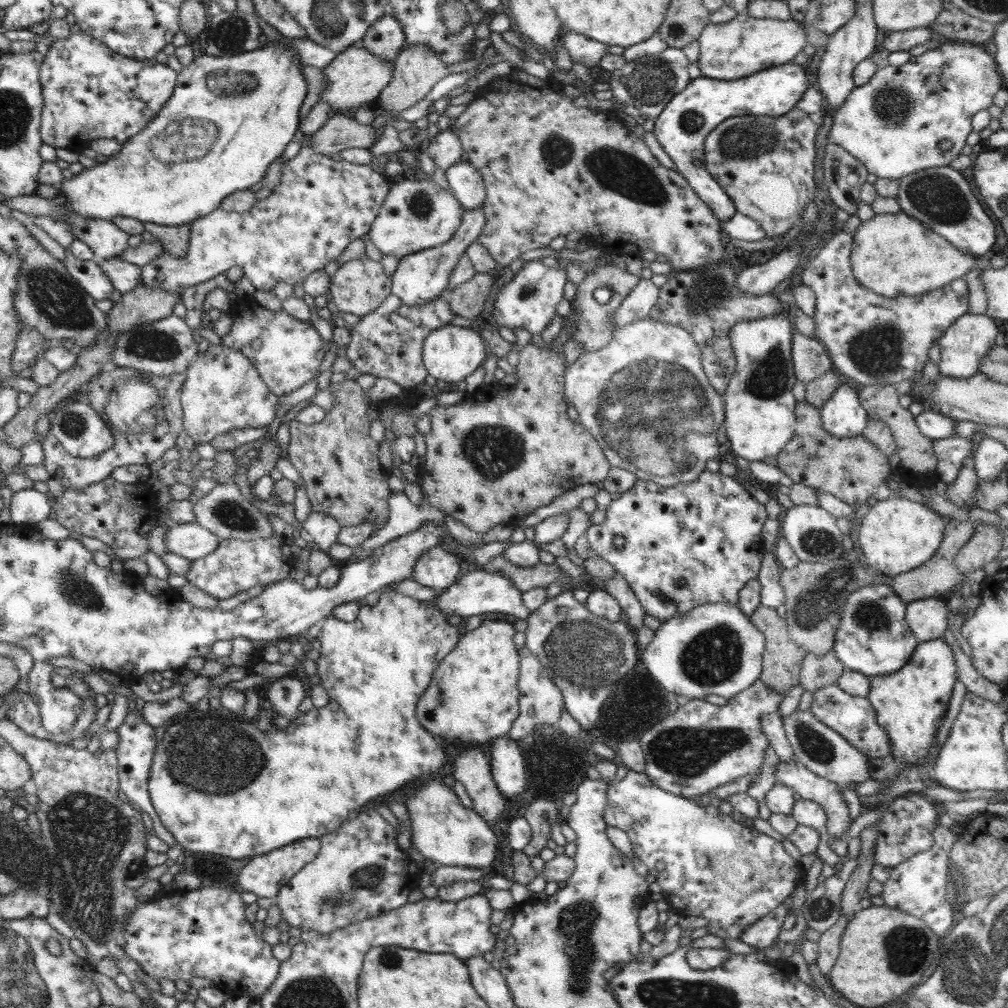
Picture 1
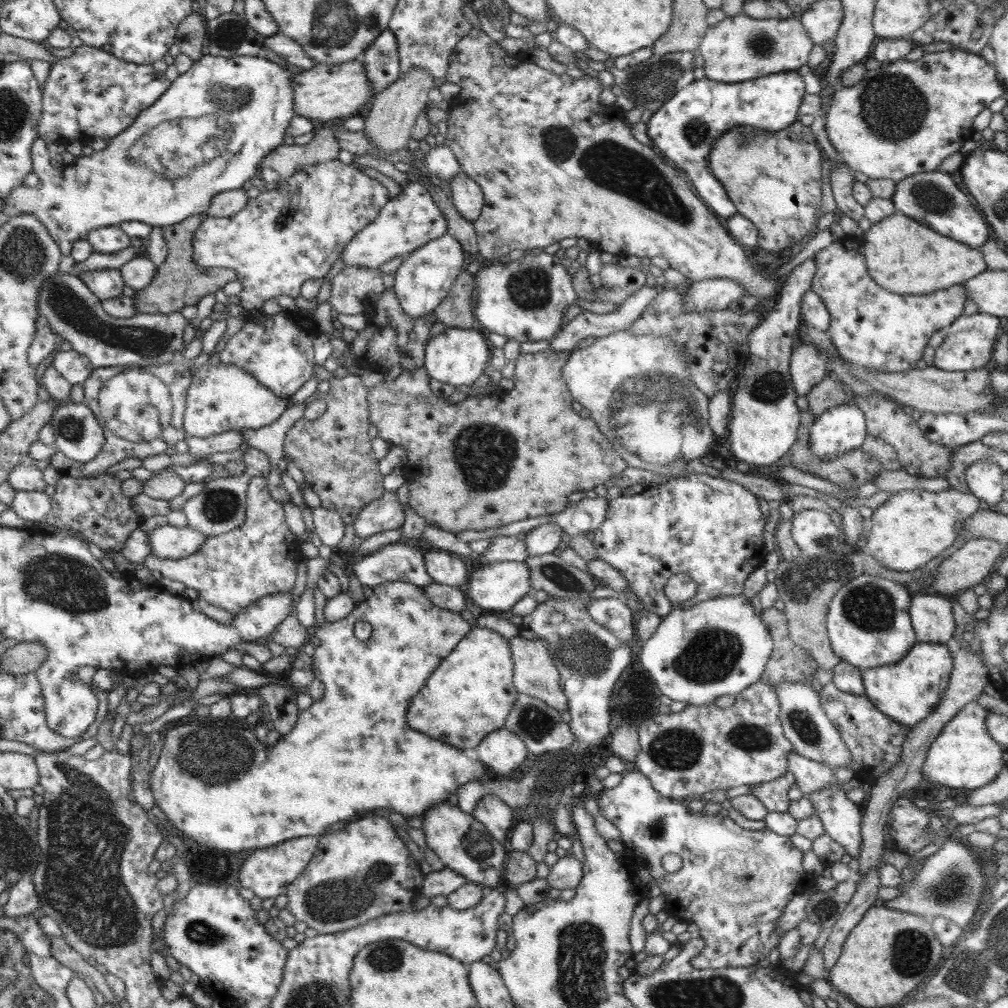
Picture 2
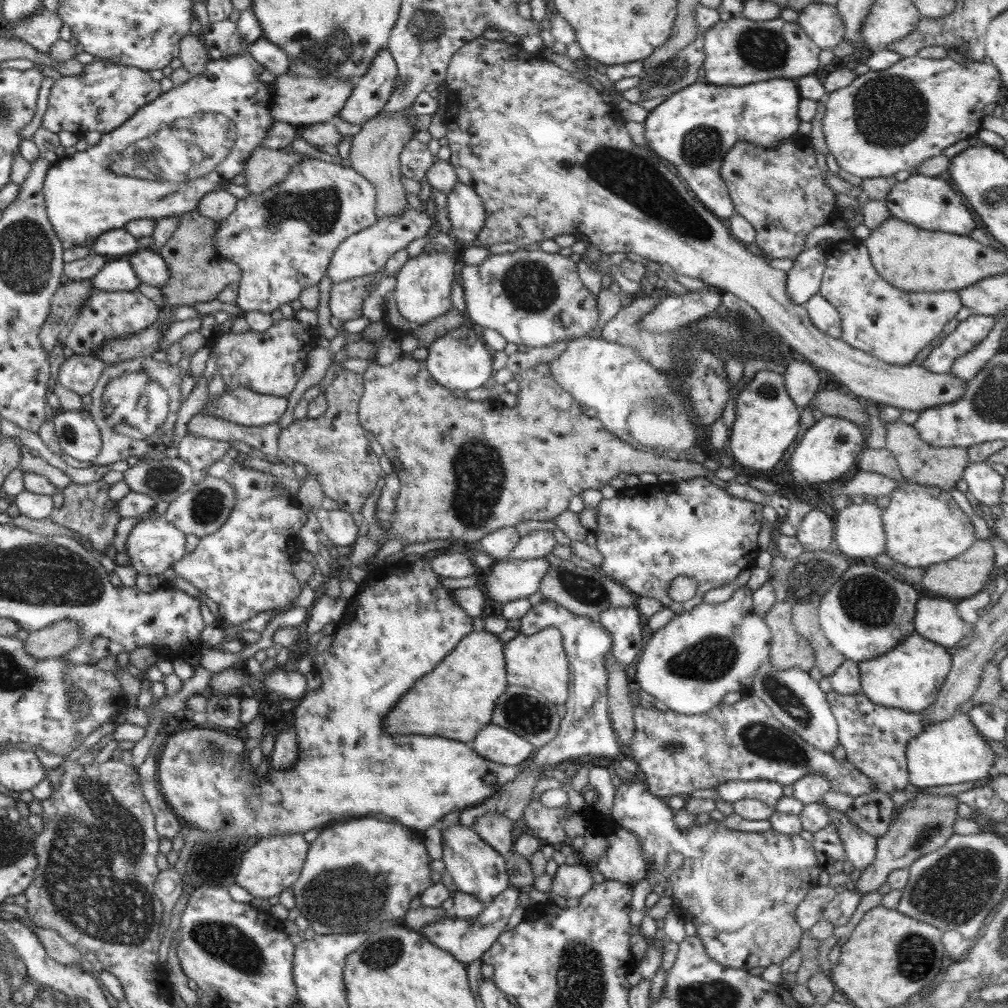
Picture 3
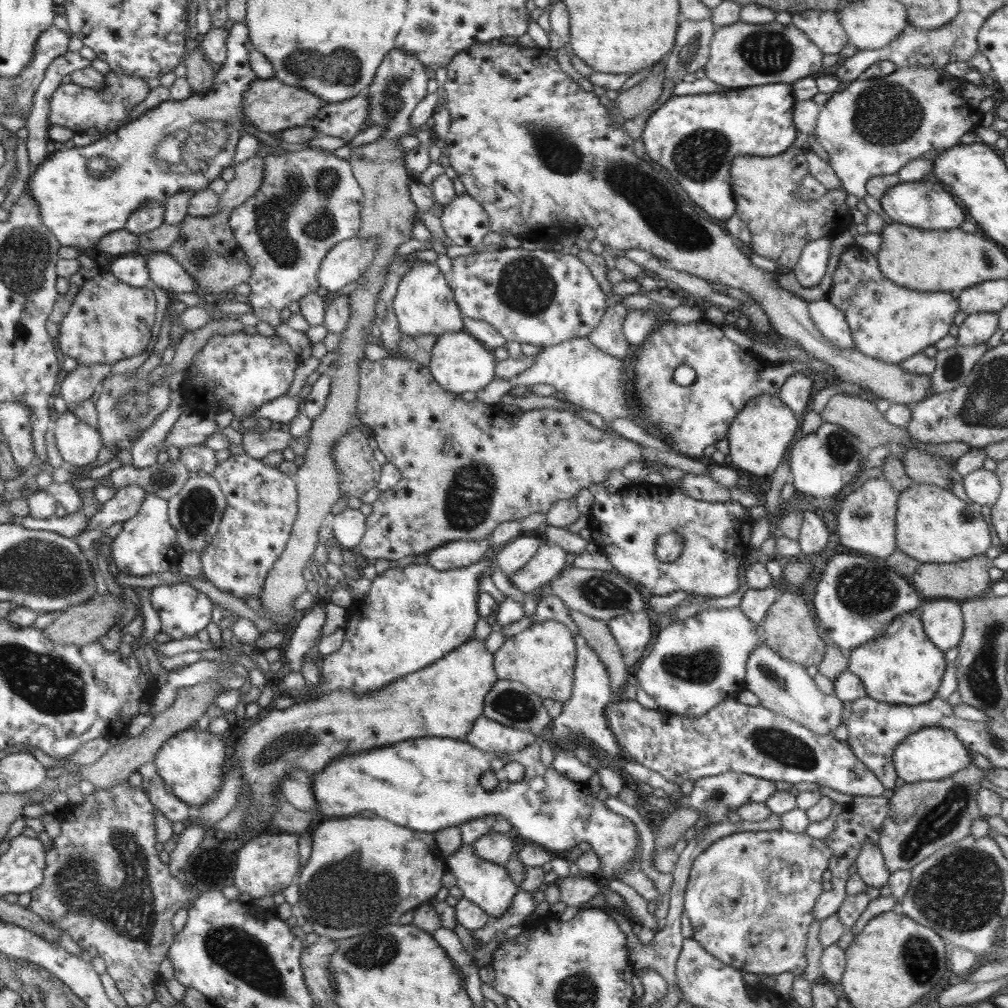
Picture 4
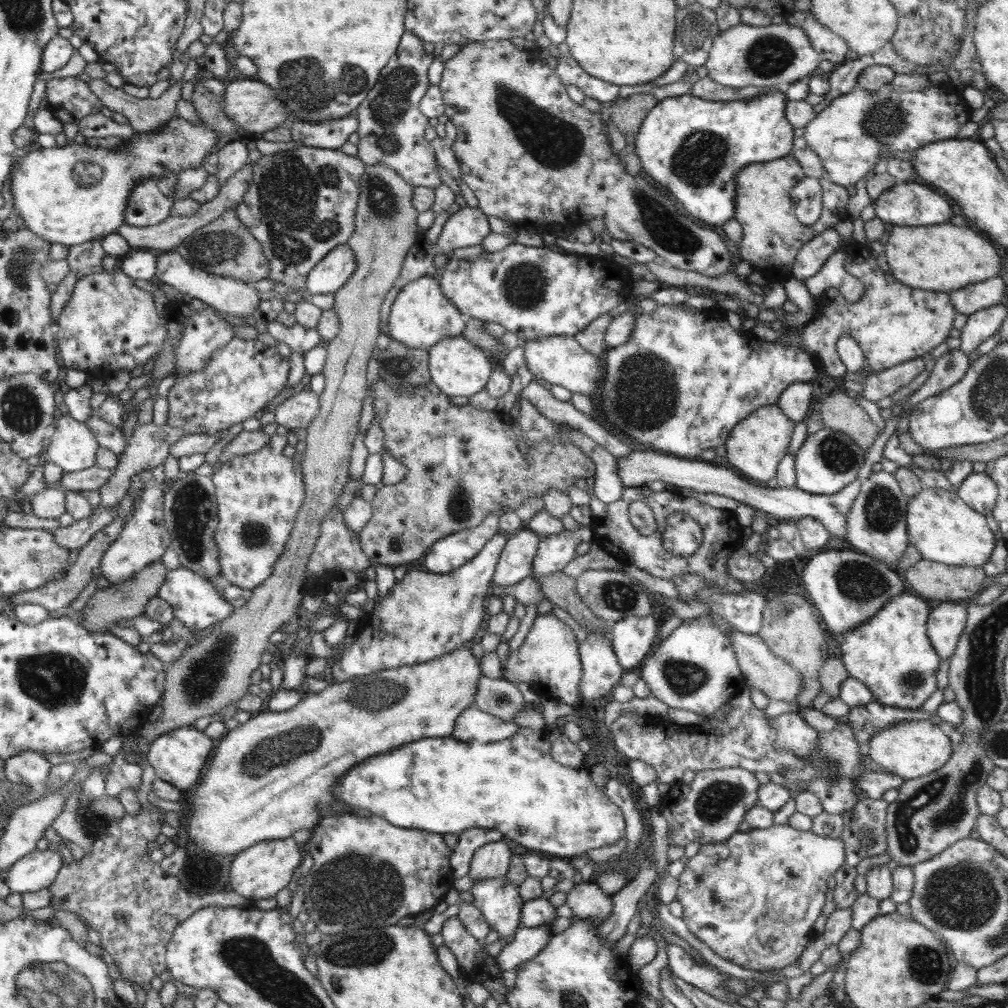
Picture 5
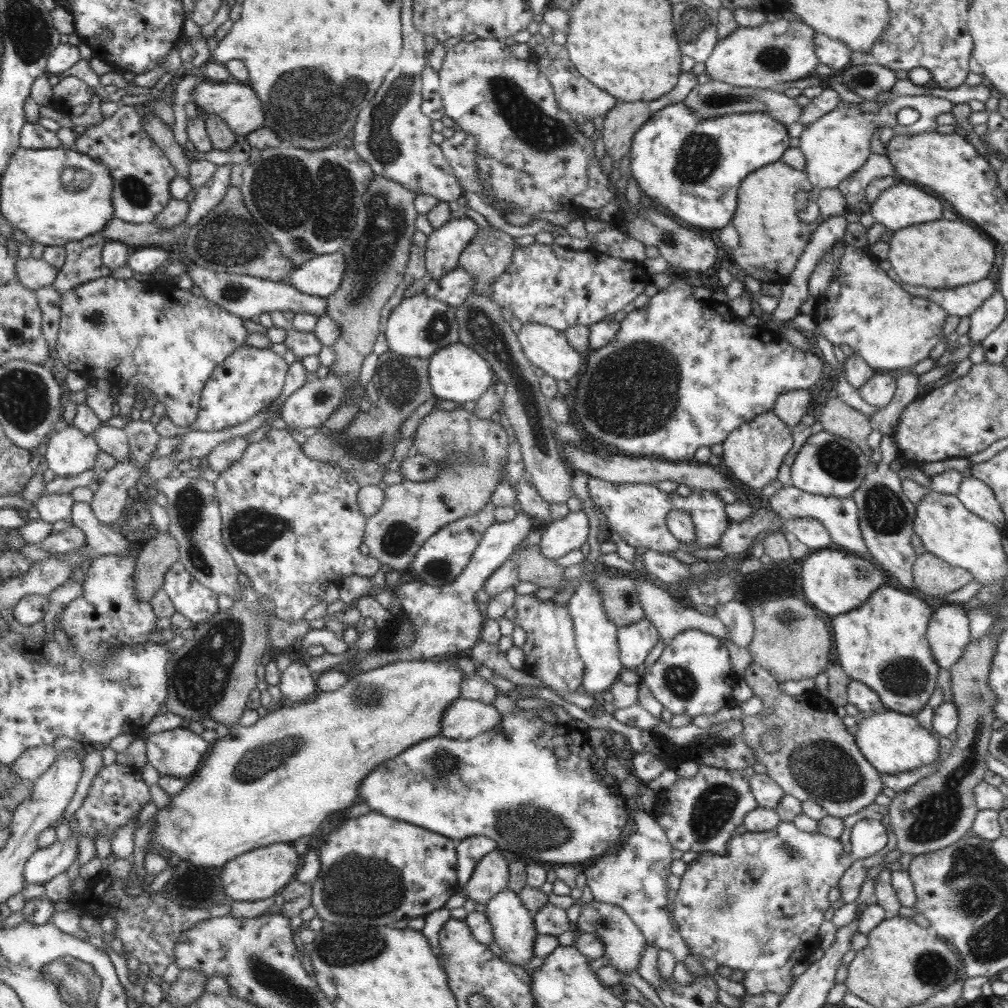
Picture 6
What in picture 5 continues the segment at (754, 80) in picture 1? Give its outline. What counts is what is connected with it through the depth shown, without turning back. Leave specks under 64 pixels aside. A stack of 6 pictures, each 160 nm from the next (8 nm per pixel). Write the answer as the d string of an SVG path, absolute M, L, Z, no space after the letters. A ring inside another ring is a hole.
M805 81L789 84L785 93L770 91L746 100L709 101L694 95L666 97L650 109L636 134L635 152L640 158L642 171L647 176L666 186L671 196L676 198L695 218L709 225L723 225L732 220L735 213L736 176L741 168L752 163L765 163L792 154L794 150L794 127L785 115L787 99L804 100L810 94Z

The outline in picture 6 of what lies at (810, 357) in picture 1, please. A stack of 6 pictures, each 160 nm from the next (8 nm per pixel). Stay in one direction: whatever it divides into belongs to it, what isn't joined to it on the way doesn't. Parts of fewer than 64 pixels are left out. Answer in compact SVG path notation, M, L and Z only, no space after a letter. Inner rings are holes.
M794 390L778 396L772 412L792 428L800 424L802 417L814 407L813 399L807 390Z

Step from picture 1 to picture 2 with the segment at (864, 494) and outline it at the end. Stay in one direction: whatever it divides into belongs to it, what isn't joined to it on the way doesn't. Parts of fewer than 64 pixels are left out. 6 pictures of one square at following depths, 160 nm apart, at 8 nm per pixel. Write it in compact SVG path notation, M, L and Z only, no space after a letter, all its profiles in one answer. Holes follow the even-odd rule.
M801 412L802 420L800 420L800 426L798 427L797 439L794 444L790 447L789 453L792 454L791 465L801 472L816 476L818 478L826 479L838 487L852 487L852 489L858 490L859 487L874 481L880 473L883 472L880 461L877 461L875 456L869 455L864 452L861 448L854 449L853 451L847 452L844 455L837 456L832 460L824 460L815 457L811 453L811 442L810 442L810 429L814 424L815 418L812 417L810 412Z

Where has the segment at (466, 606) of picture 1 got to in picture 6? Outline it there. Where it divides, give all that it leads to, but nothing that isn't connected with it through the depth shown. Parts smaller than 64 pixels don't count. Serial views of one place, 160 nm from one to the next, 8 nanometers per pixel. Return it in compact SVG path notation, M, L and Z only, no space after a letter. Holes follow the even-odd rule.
M582 509L569 512L560 520L552 520L540 529L539 549L546 558L556 561L587 542L588 528L588 517Z

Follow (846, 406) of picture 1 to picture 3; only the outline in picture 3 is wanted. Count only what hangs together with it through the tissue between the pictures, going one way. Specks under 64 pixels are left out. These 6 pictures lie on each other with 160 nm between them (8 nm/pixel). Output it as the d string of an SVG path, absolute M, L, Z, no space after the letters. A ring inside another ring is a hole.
M824 415L803 436L789 461L794 482L800 487L844 478L844 474L857 464L859 454L866 446L867 434L858 425L844 418Z

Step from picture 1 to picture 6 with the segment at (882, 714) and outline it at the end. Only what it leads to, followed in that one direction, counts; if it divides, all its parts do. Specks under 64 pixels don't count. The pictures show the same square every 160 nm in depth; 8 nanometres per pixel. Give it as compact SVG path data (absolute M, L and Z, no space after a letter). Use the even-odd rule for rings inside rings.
M885 584L860 608L830 618L842 670L876 692L888 711L913 717L930 700L941 669L927 639L934 610L920 598Z

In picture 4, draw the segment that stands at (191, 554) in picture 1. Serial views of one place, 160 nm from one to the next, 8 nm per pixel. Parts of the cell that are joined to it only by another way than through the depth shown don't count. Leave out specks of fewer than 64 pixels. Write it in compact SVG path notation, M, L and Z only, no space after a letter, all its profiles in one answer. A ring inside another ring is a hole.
M146 494L140 510L123 522L122 531L112 541L111 554L120 574L156 574L156 572L166 572L173 564L177 564L181 551L169 515L170 506L167 500L157 495Z

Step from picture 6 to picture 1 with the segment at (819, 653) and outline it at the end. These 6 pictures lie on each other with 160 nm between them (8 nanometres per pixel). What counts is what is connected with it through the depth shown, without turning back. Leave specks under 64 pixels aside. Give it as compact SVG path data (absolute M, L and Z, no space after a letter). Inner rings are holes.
M760 605L749 617L750 621L758 631L762 632L765 638L766 650L762 659L762 672L760 680L769 689L777 693L788 693L792 686L799 684L800 669L803 660L808 652L800 648L791 638L787 631L785 618L781 618L776 609Z

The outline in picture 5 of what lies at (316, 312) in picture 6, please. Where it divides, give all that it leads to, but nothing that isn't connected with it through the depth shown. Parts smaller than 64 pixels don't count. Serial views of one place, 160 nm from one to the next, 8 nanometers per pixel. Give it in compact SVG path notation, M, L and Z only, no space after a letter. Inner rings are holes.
M175 250L171 252L157 253L157 269L155 272L160 282L170 284L183 295L188 294L192 298L201 300L212 308L231 314L232 316L250 316L259 307L260 292L256 291L252 283L236 280L231 276L212 274L197 266L186 262Z

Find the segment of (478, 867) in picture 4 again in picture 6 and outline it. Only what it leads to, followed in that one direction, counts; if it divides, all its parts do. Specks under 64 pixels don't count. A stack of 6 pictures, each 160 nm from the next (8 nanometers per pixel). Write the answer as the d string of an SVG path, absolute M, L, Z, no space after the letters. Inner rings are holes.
M509 889L498 892L486 904L485 915L489 920L494 935L493 941L504 951L508 962L524 968L524 965L534 958L534 941L538 936L532 913L522 905L520 898Z

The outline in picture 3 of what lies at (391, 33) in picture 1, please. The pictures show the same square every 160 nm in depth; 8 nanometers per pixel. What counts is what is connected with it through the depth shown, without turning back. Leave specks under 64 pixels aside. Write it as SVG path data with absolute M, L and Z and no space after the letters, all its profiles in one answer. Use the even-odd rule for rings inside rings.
M386 48L377 52L366 74L351 80L352 92L337 114L344 122L362 124L378 115L395 90L397 64Z

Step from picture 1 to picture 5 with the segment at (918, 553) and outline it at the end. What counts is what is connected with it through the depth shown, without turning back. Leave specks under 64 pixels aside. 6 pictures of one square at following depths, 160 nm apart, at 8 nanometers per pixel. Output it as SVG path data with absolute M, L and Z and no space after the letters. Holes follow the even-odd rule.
M923 488L918 494L909 498L905 513L908 542L918 549L923 559L956 566L983 568L983 565L992 556L992 550L994 550L998 539L994 535L996 533L988 527L986 516L968 506L956 491L942 490L942 488Z

